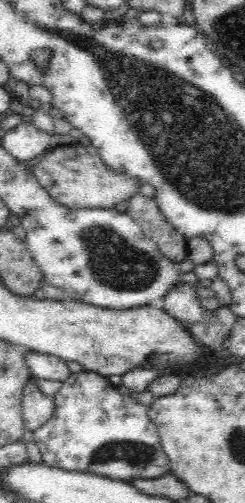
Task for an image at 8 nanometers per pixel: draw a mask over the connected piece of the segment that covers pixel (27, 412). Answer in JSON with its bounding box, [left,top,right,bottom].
[21,377,55,432]

